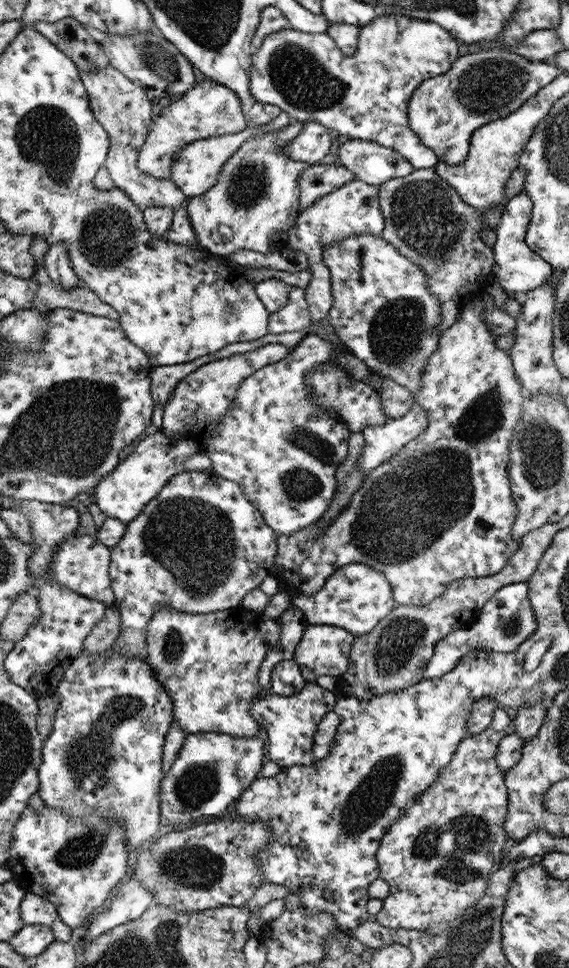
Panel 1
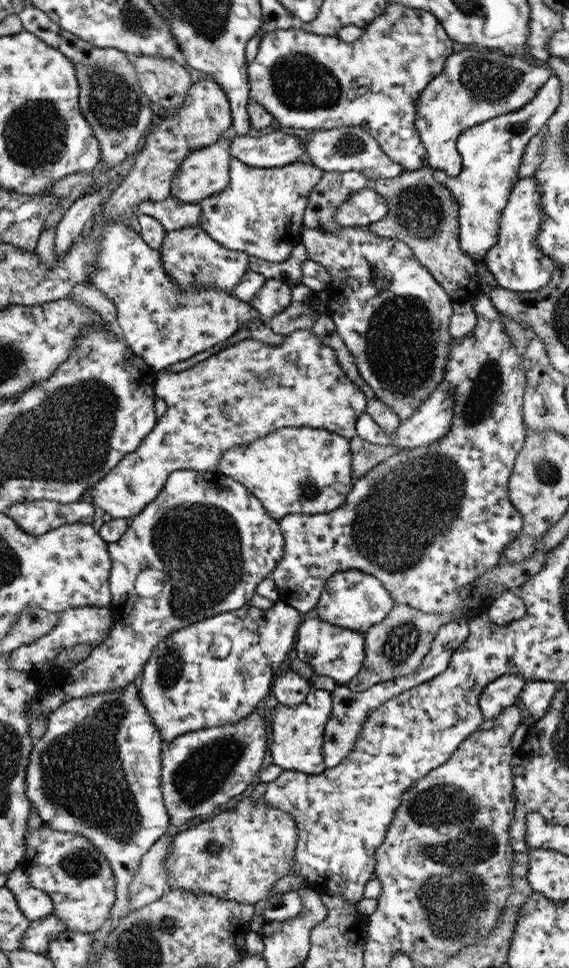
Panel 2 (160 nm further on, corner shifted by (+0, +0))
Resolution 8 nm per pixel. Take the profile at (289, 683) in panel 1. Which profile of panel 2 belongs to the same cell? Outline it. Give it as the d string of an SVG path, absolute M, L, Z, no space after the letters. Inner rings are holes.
M287 668L275 677L271 694L283 706L297 706L310 693L310 682Z

